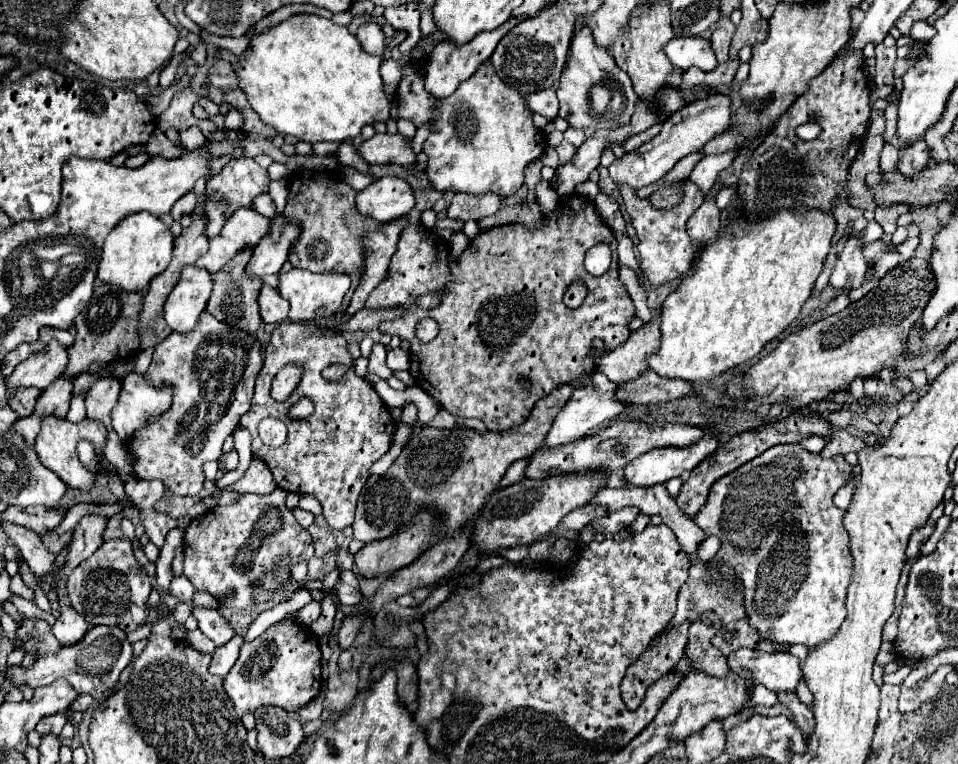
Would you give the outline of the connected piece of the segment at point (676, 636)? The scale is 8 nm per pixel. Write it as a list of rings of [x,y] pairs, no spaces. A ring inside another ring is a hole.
[[[687,620],[687,624],[679,624],[679,628],[671,628],[671,632],[663,636],[663,640],[659,640],[657,636],[649,644],[649,648],[627,668],[621,682],[621,696],[629,710],[635,710],[641,704],[647,688],[655,680],[677,666],[687,644],[689,626],[691,620]]]

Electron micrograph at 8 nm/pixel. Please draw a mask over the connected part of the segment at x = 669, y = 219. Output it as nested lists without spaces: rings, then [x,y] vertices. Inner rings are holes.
[[[685,180],[681,202],[671,210],[661,210],[661,208],[653,208],[649,198],[645,198],[645,200],[637,198],[637,188],[621,184],[619,192],[621,192],[623,204],[631,216],[631,222],[637,230],[637,238],[639,238],[637,250],[639,250],[639,258],[641,258],[641,264],[639,264],[641,280],[643,282],[647,280],[651,286],[659,286],[659,284],[665,284],[665,282],[685,276],[691,270],[693,260],[701,248],[699,242],[691,240],[691,236],[685,230],[685,224],[687,224],[687,218],[703,204],[705,194],[691,180]]]

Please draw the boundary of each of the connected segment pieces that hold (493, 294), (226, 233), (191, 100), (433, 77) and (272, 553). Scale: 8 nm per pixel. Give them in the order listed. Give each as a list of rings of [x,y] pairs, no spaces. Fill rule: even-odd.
[[[563,196],[557,206],[559,208],[543,216],[541,226],[535,230],[529,230],[525,224],[503,224],[479,232],[469,242],[467,250],[463,250],[463,256],[455,260],[455,264],[449,258],[449,244],[439,238],[437,232],[427,230],[421,224],[409,224],[399,238],[395,256],[391,258],[389,276],[369,294],[365,302],[367,310],[403,310],[401,318],[379,324],[379,330],[399,336],[411,344],[409,374],[413,376],[415,384],[433,396],[443,410],[461,418],[479,418],[493,432],[505,432],[523,424],[535,402],[547,396],[553,388],[575,380],[575,376],[581,376],[583,372],[593,372],[595,338],[601,338],[605,342],[605,350],[611,352],[631,334],[629,322],[635,318],[635,306],[619,280],[617,238],[613,230],[603,222],[595,204],[587,202],[585,196]],[[599,242],[609,244],[613,262],[607,274],[595,278],[585,270],[583,258],[585,252]],[[573,280],[581,280],[587,286],[587,298],[575,310],[563,304],[563,294]],[[431,292],[443,294],[441,304],[431,310],[417,308],[417,298]],[[425,316],[435,318],[439,324],[437,338],[427,344],[415,338],[415,326]],[[519,376],[529,376],[533,384],[529,392],[523,390]]]
[[[239,208],[231,220],[223,226],[219,236],[211,238],[209,250],[201,256],[195,266],[209,272],[219,272],[239,250],[247,246],[257,246],[257,242],[267,234],[269,220],[251,208]]]
[[[185,88],[185,90],[177,92],[171,100],[171,106],[161,114],[159,128],[167,130],[167,128],[173,126],[181,132],[181,130],[187,130],[191,126],[199,126],[203,130],[203,134],[207,138],[211,138],[213,132],[215,132],[215,122],[213,120],[197,120],[193,116],[193,106],[197,102],[199,102],[199,96],[191,88]]]
[[[511,18],[507,20],[507,24],[499,26],[497,30],[491,30],[491,32],[481,32],[479,36],[475,36],[475,40],[469,40],[467,44],[451,44],[451,40],[445,40],[441,44],[435,46],[435,50],[431,52],[431,56],[427,58],[427,64],[425,64],[425,88],[437,96],[437,98],[445,98],[449,96],[451,92],[455,92],[455,88],[467,80],[483,60],[487,60],[491,56],[491,52],[495,50],[495,46],[499,44],[499,40],[511,30],[515,28],[515,24],[519,24],[523,18]]]
[[[281,488],[265,496],[241,494],[235,504],[215,506],[189,522],[183,540],[183,574],[195,590],[207,590],[231,608],[253,610],[287,586],[291,566],[307,562],[313,544],[309,532],[287,510],[285,496]]]

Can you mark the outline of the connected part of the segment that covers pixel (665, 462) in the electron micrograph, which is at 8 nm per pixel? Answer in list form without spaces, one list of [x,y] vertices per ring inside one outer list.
[[[703,426],[703,430],[703,438],[691,448],[659,448],[631,460],[631,464],[625,466],[625,480],[631,486],[653,486],[693,470],[719,446],[715,432],[707,426]]]

